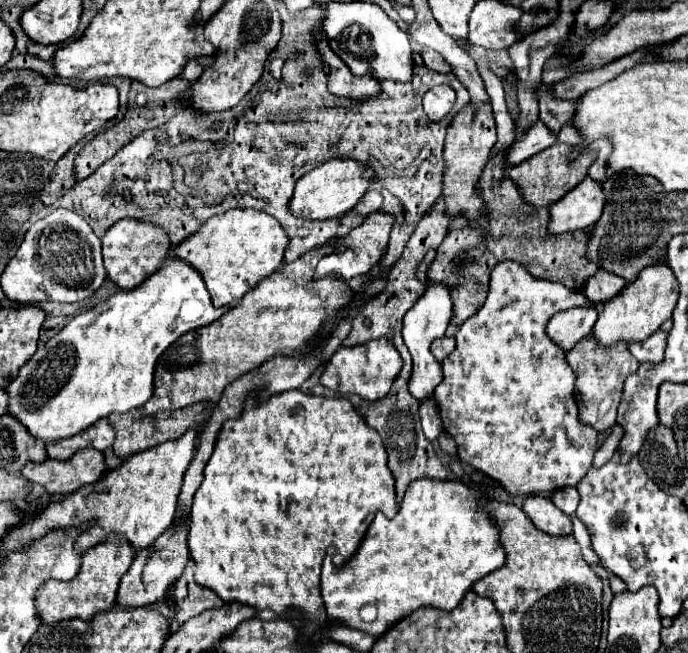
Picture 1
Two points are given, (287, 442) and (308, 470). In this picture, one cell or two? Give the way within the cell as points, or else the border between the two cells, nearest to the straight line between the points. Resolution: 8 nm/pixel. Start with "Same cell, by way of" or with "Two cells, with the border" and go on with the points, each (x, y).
Same cell, by way of (297, 456)

